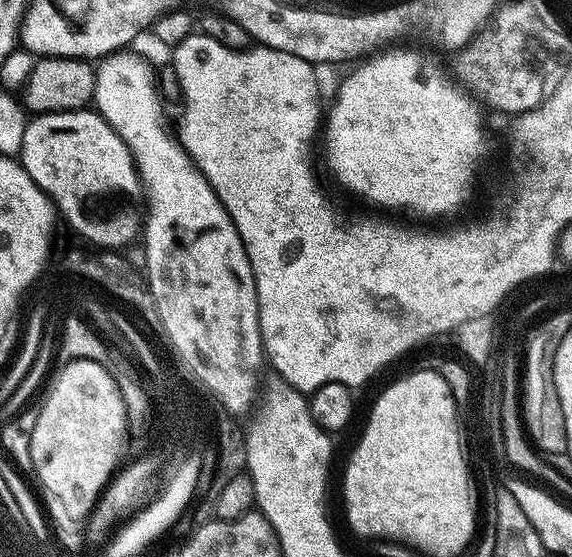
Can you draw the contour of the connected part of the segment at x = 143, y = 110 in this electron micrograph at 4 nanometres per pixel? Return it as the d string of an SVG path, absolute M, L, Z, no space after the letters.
M116 52L108 54L95 66L95 96L93 99L94 109L112 126L117 136L121 136L123 143L127 145L131 153L131 159L135 162L135 168L139 173L142 197L147 197L147 223L141 226L141 242L143 238L143 254L147 257L147 270L145 269L146 282L150 286L150 292L155 301L155 312L157 322L163 325L163 330L167 333L166 341L170 349L180 353L194 367L195 373L208 385L209 390L217 399L218 405L226 411L238 412L237 410L250 411L253 406L255 395L255 373L259 370L259 361L264 361L263 338L259 335L259 301L255 295L255 277L249 264L249 256L243 247L241 236L221 200L213 192L209 180L196 168L191 157L187 155L187 150L183 143L179 141L178 133L167 123L167 114L163 111L163 102L159 99L159 90L155 87L155 74L151 71L151 66L139 54L125 54L129 52Z

